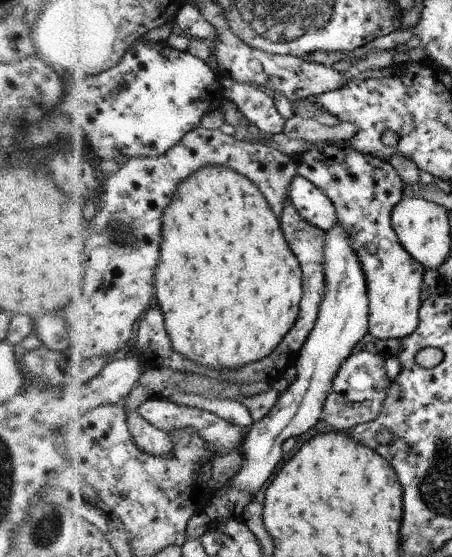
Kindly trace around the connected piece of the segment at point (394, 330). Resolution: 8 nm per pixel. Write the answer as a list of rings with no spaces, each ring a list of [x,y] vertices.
[[[326,143],[312,146],[297,157],[299,174],[313,180],[335,203],[340,226],[351,237],[352,248],[357,251],[360,264],[367,277],[367,295],[370,297],[370,327],[368,335],[373,339],[392,340],[410,336],[418,324],[418,310],[422,304],[422,274],[424,268],[415,257],[400,244],[399,237],[391,225],[391,212],[402,200],[402,180],[389,161],[374,155],[354,150],[347,144]]]

